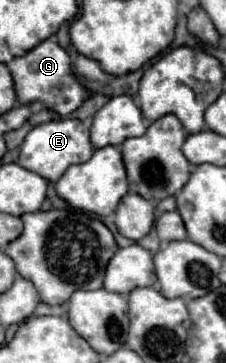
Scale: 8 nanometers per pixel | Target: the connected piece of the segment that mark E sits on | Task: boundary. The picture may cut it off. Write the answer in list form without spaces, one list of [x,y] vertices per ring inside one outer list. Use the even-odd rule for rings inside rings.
[[[61,119],[61,121],[47,121],[35,125],[27,137],[23,139],[21,151],[19,151],[19,165],[45,177],[47,181],[57,181],[61,177],[61,171],[73,163],[83,163],[93,155],[93,145],[89,141],[89,127],[85,127],[79,119]]]

